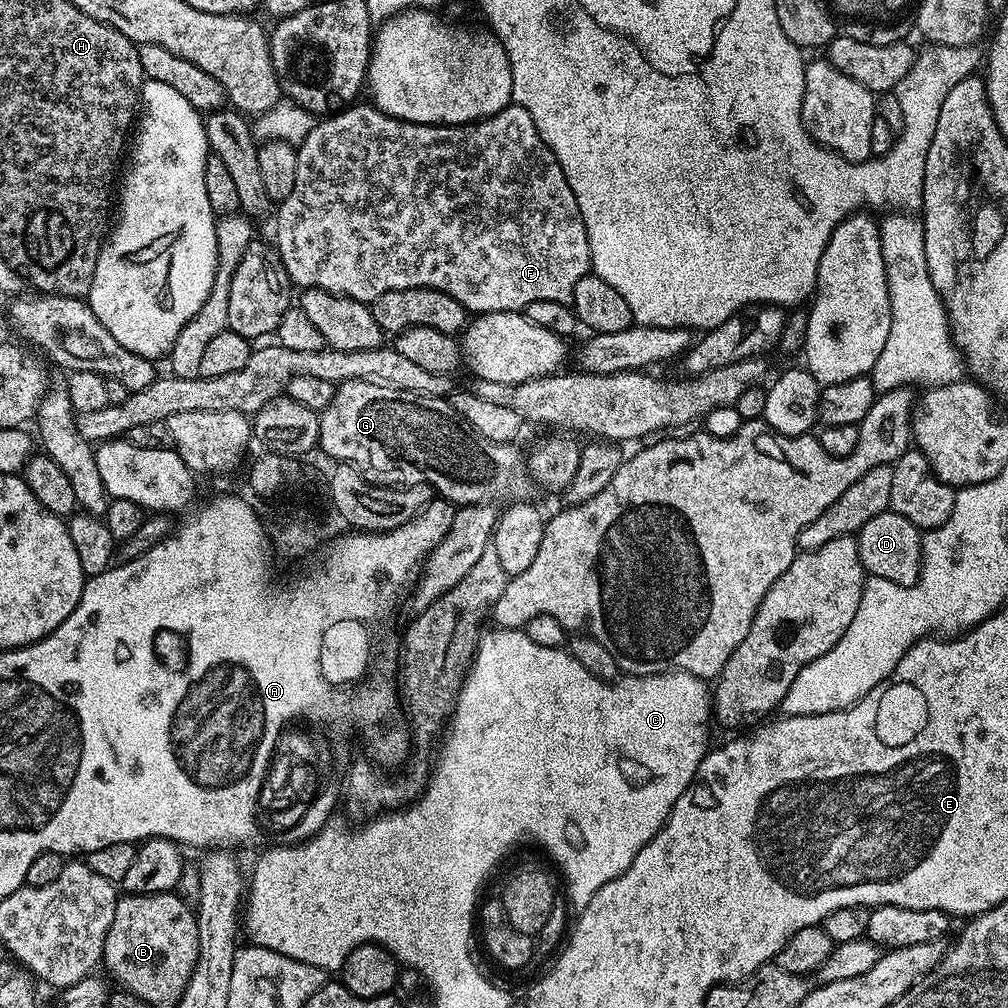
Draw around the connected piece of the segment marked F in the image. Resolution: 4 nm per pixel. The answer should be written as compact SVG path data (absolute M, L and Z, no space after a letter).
M367 103L349 106L343 112L329 114L306 134L296 149L298 174L294 178L294 190L290 198L279 201L274 212L276 240L274 247L280 254L280 263L297 289L321 288L330 294L349 296L358 302L371 305L390 290L433 288L450 294L465 310L472 314L486 312L518 312L530 302L562 302L568 304L578 280L590 272L590 242L582 214L578 210L578 198L562 174L562 166L554 154L542 142L534 126L534 118L522 106L511 103L485 120L473 124L411 124L379 112Z

